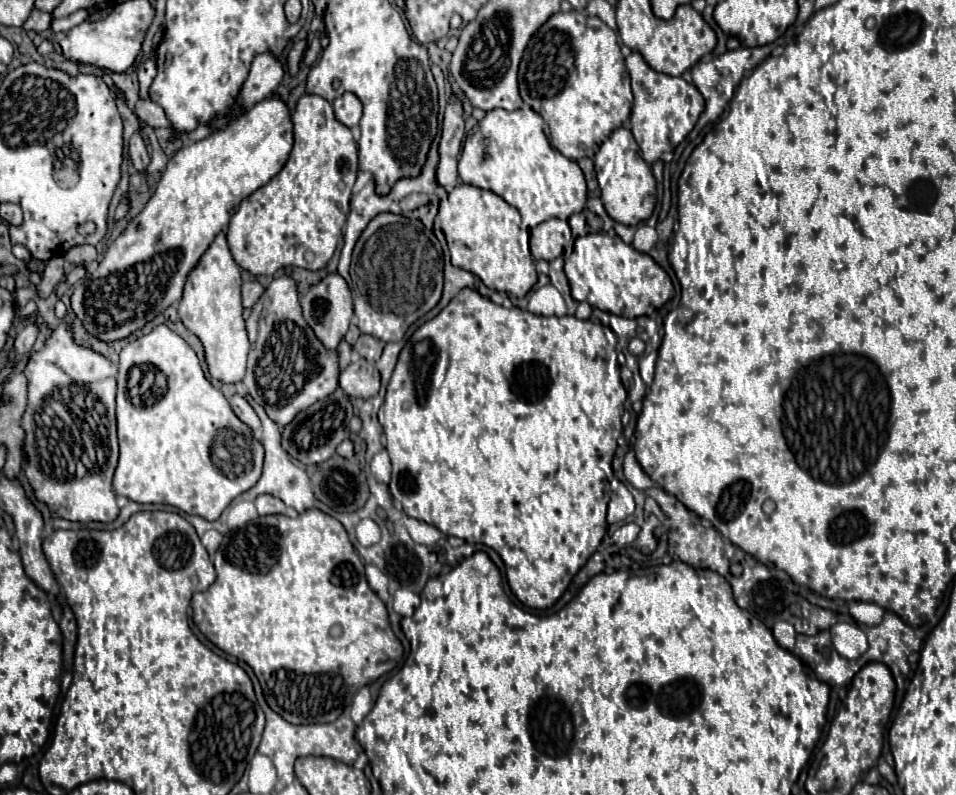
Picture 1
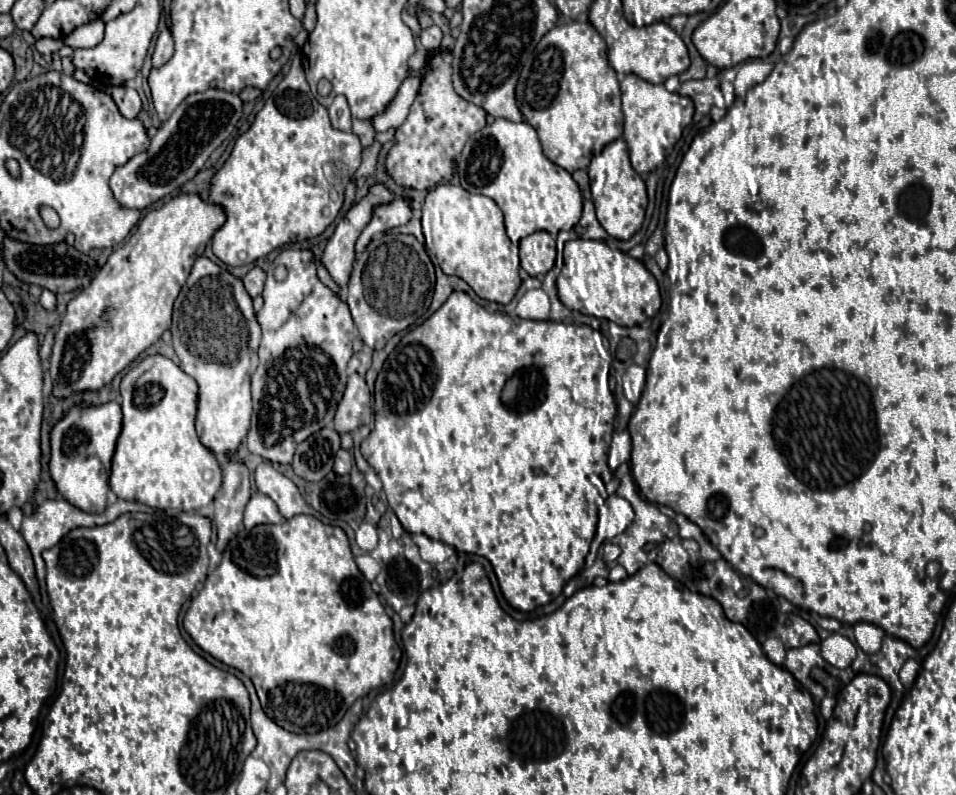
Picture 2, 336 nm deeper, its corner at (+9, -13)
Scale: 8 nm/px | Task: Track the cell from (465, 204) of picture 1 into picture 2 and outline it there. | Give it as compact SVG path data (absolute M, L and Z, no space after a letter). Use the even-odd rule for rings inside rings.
M441 183L425 197L421 225L427 253L435 253L435 263L447 275L461 277L487 301L505 305L515 297L521 285L519 247L507 237L503 213L493 199L473 195L461 185Z

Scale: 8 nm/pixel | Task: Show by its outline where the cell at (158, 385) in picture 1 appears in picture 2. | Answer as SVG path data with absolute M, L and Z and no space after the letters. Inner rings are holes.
M153 355L125 373L121 381L121 407L123 407L123 431L117 441L111 467L111 491L119 499L139 501L153 509L181 509L199 511L207 507L221 487L221 467L217 457L207 451L195 433L197 415L197 383L185 371L181 371L171 359Z

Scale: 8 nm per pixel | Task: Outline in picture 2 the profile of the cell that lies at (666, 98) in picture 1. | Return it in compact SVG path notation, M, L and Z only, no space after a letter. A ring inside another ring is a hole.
M627 75L621 83L623 93L623 115L625 115L625 135L631 165L639 175L653 171L657 165L665 161L665 157L673 151L679 141L683 127L693 119L693 101L689 97L681 97L679 93L669 93L663 85L653 85L637 75Z

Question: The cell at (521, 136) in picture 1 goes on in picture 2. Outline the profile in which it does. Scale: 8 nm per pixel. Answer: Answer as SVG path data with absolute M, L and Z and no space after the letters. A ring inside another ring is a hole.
M495 119L491 125L485 125L481 131L469 137L457 165L457 175L465 191L487 195L499 205L505 219L505 231L513 243L519 243L523 237L535 231L547 231L557 237L559 231L573 229L573 225L581 219L581 191L577 183L573 181L571 173L551 163L543 155L537 133L527 121L513 123L507 119Z

